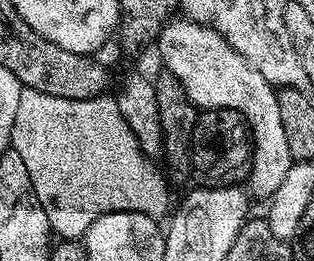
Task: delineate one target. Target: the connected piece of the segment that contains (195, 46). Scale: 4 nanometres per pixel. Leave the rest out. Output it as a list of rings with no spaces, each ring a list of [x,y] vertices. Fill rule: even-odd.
[[[171,19],[162,26],[156,42],[156,50],[162,56],[165,72],[171,73],[182,85],[186,99],[196,107],[221,107],[234,109],[246,119],[252,134],[252,156],[248,170],[249,192],[258,197],[273,197],[276,187],[284,183],[292,158],[288,151],[288,139],[280,124],[280,103],[275,86],[270,85],[209,25],[189,19]]]

